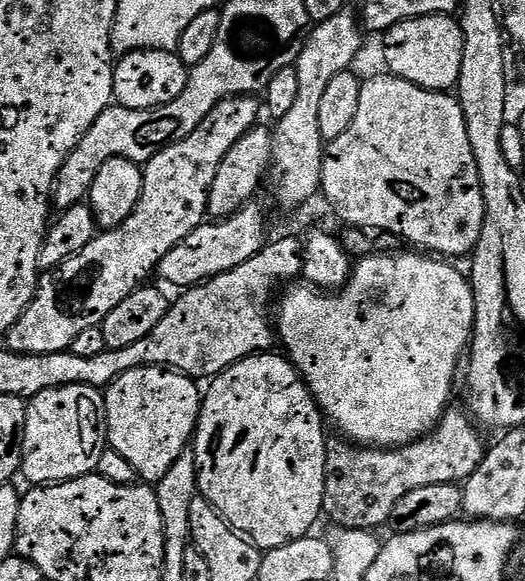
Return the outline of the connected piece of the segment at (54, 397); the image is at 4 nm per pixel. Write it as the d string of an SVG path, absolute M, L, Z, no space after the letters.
M61 385L48 391L40 391L40 395L29 398L22 436L21 476L26 476L31 481L29 484L37 487L87 477L89 473L95 472L100 463L100 455L108 447L105 408L105 396L93 385Z

